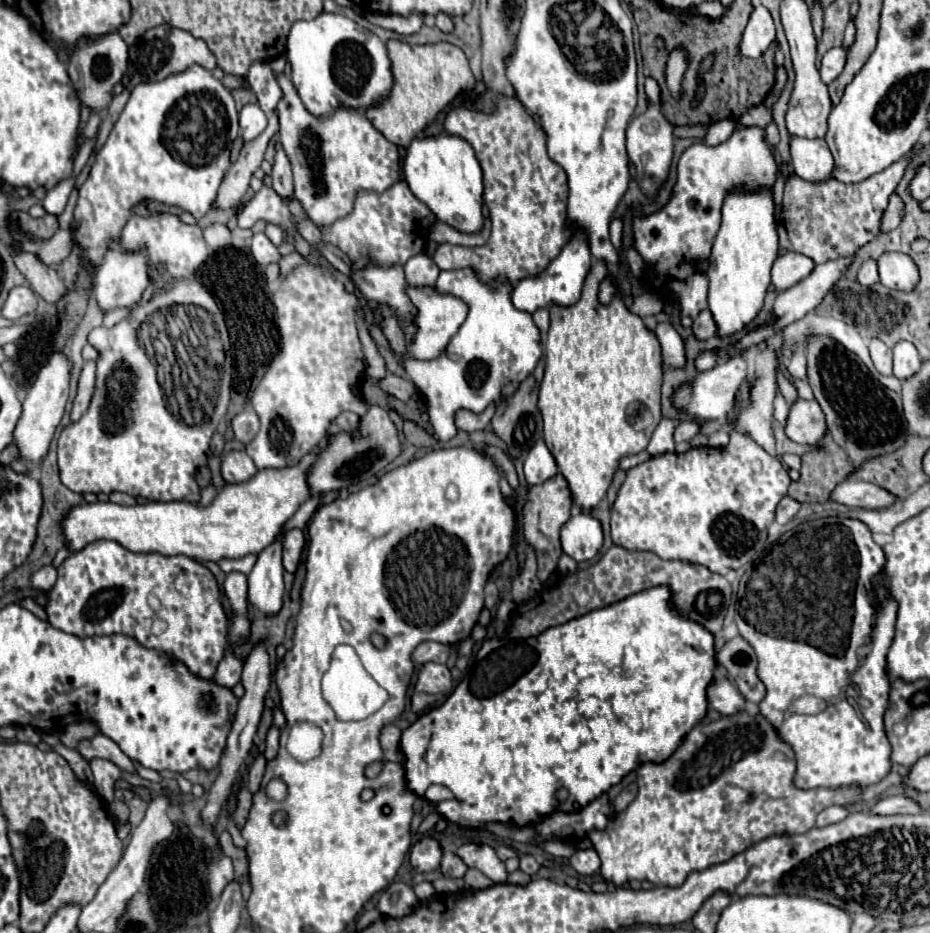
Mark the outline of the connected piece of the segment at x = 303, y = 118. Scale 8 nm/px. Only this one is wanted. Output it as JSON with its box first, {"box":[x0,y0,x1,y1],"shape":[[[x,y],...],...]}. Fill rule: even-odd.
{"box":[271,57,399,229],"shape":[[[283,57],[273,59],[271,67],[279,73],[279,85],[285,93],[277,105],[277,115],[279,141],[293,167],[291,199],[301,203],[311,223],[327,229],[353,211],[359,191],[383,193],[399,179],[399,149],[391,145],[363,113],[335,109],[335,113],[323,121],[311,117],[311,113],[303,109],[295,89],[291,89],[289,77],[283,73]]]}

